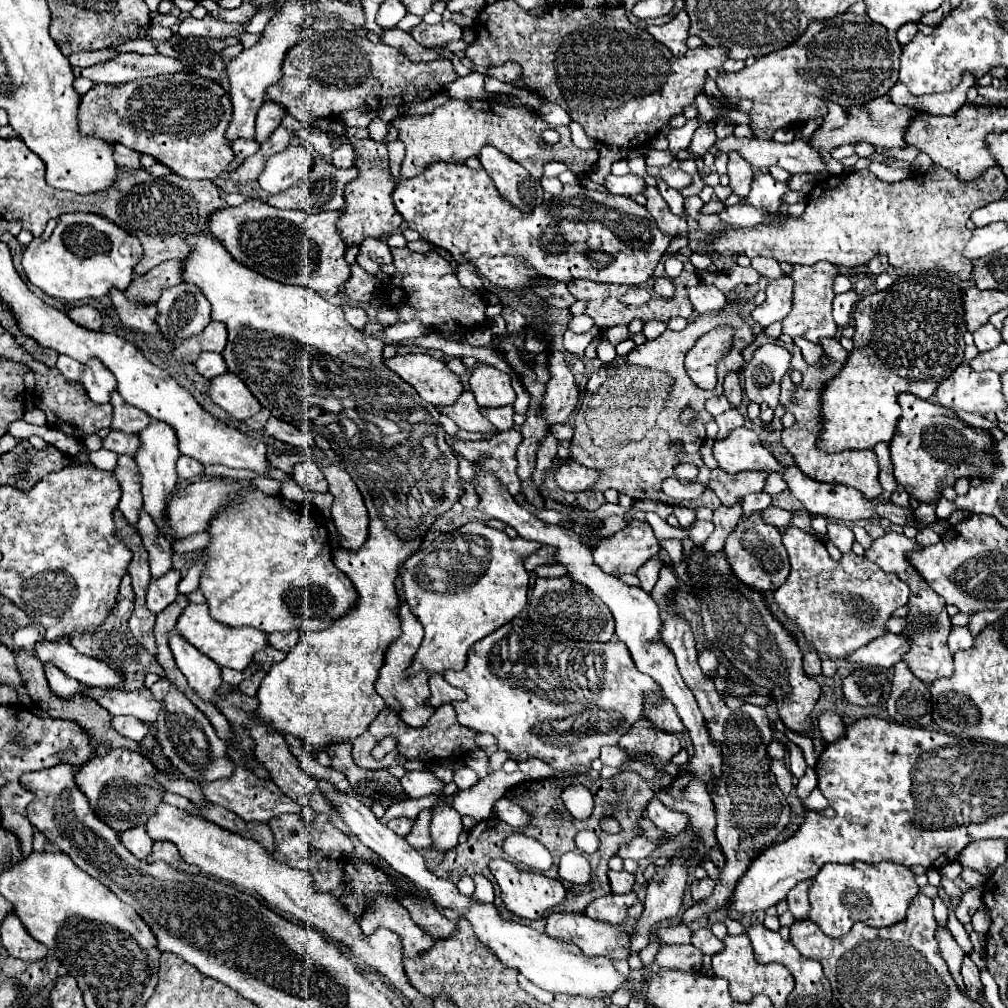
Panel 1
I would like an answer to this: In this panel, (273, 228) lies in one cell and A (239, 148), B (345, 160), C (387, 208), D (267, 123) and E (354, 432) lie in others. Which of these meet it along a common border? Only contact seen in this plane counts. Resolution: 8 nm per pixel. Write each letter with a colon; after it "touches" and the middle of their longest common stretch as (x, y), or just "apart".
A: apart
B: apart
C: touches (340, 230)
D: apart
E: touches (262, 274)

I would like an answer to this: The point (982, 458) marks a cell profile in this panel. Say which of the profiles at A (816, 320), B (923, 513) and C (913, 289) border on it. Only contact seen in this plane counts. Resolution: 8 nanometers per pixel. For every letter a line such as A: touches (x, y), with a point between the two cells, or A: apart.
A: apart
B: touches (928, 502)
C: touches (900, 408)

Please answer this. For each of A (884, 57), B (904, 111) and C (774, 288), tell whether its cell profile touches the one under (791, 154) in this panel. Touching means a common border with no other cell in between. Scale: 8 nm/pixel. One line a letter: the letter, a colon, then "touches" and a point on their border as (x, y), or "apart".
A: touches (763, 138)
B: touches (821, 156)
C: apart

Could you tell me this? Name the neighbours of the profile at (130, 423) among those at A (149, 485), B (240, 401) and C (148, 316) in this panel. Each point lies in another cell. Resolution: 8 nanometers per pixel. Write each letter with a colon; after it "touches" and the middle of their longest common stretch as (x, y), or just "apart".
A: touches (145, 427)
B: apart
C: apart

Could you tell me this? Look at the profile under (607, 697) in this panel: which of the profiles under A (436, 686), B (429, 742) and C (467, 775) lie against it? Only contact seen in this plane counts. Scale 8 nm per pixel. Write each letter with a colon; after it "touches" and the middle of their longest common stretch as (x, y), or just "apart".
A: touches (455, 686)
B: touches (459, 722)
C: apart

